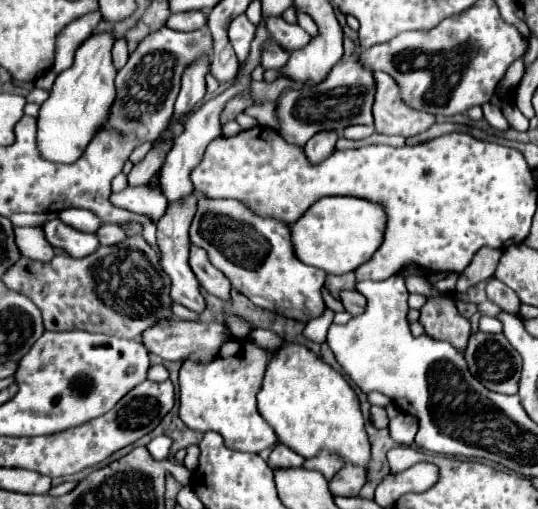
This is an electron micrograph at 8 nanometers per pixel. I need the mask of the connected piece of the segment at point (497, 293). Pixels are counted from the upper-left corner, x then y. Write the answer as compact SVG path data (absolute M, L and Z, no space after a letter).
M494 278L488 280L488 298L490 298L496 306L506 308L506 312L510 312L510 314L516 314L516 308L518 308L518 304L520 304L518 296L516 296L508 286L502 286L500 280L494 280Z

